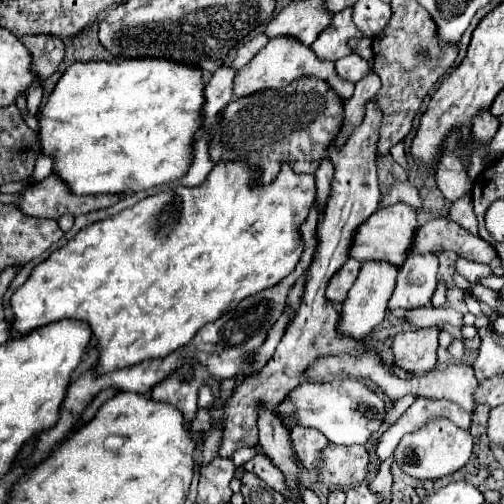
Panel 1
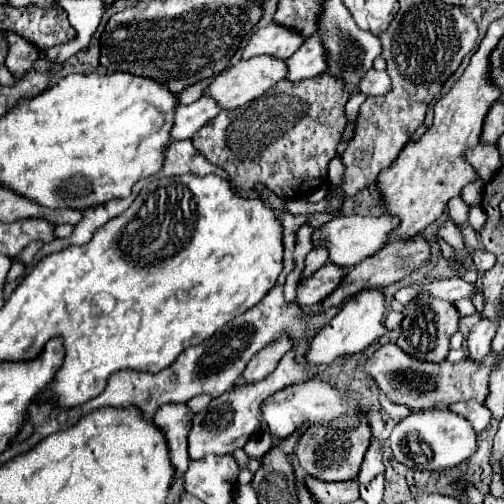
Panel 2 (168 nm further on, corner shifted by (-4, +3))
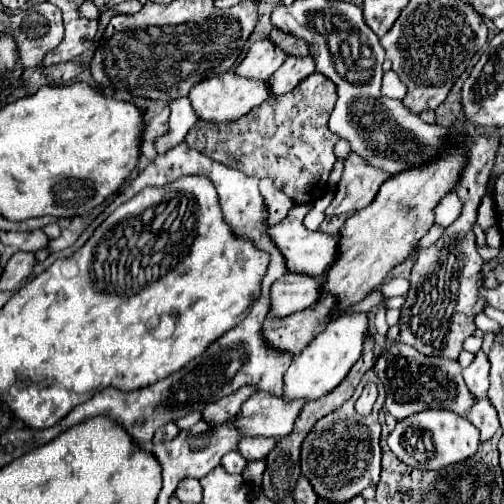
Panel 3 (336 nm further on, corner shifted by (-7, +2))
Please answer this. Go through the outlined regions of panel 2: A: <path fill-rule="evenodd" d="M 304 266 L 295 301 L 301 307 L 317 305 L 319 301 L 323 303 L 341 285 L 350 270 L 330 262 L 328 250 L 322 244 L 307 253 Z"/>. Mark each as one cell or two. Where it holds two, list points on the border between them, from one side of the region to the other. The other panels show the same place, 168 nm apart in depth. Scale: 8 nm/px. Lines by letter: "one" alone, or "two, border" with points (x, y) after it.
A: two, border (329, 262), (323, 264), (313, 274), (300, 280)

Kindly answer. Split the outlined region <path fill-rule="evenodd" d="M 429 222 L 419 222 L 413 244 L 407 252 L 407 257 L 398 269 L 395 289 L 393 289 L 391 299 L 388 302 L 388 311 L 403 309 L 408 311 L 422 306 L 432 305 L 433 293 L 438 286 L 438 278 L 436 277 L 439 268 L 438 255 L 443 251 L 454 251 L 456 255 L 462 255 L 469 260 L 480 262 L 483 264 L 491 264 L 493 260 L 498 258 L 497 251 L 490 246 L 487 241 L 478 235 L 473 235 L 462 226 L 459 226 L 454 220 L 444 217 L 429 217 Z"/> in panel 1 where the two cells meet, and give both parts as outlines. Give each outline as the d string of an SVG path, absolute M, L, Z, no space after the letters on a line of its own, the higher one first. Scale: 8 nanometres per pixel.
M429 217L429 222L419 222L413 244L407 257L416 254L439 255L443 251L454 251L469 260L491 264L498 258L497 251L478 235L473 235L454 220L444 217Z
M416 254L406 257L398 269L395 289L388 302L388 311L408 311L432 305L433 293L438 286L438 255Z

